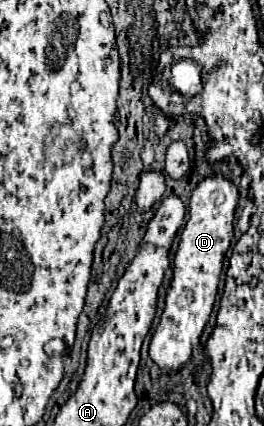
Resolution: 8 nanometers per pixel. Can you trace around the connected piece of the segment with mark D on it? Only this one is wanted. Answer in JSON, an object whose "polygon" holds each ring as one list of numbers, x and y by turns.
{"polygon":[[223,176,205,178,191,194,189,220,181,232,181,240,175,252,173,278,165,296,165,308,149,342,149,358,161,368,163,374,173,374,183,368,183,364,191,358,193,346,199,342,199,336,209,320,217,298,223,258,233,238,233,216,237,200,237,188]]}

